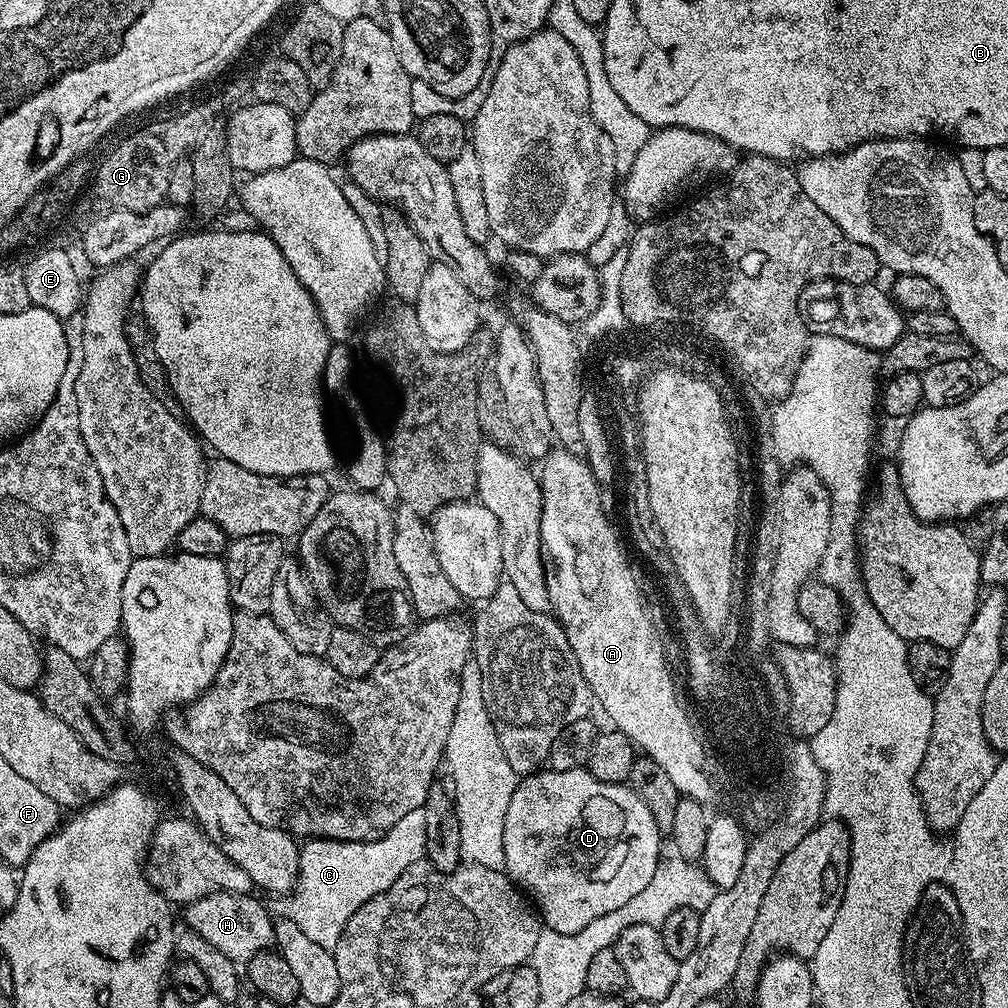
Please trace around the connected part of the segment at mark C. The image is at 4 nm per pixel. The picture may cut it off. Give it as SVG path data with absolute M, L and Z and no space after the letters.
M423 808L412 810L409 814L406 814L401 821L396 822L386 832L382 839L358 843L325 840L323 838L309 839L300 848L299 874L296 876L293 891L286 897L275 899L278 901L273 905L271 904L271 913L294 922L310 942L315 942L323 949L333 951L337 946L337 940L341 936L346 922L350 920L353 914L370 898L376 897L380 892L384 892L392 886L410 866L425 859L425 848L426 814Z

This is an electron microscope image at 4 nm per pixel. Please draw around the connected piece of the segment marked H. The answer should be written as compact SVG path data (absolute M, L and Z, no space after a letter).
M212 892L209 896L198 898L192 904L183 909L184 920L187 931L198 934L214 946L214 950L222 950L226 958L237 962L247 962L254 958L254 954L267 952L274 944L274 920L267 907L260 905L258 901L251 900L253 897L248 894L237 894L234 892Z

